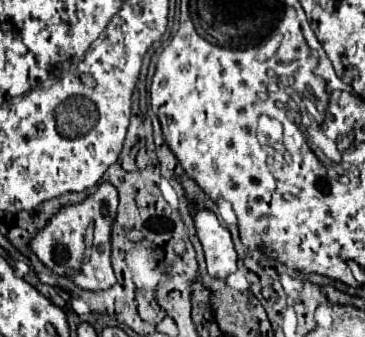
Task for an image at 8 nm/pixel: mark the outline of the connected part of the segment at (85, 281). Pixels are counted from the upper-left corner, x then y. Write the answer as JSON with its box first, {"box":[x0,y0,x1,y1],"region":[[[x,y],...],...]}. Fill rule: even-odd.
{"box":[29,183,117,291],"region":[[[101,183],[99,189],[89,195],[85,201],[81,203],[75,203],[75,205],[65,205],[61,207],[51,219],[49,223],[37,231],[29,243],[29,249],[39,257],[39,261],[49,267],[53,273],[57,275],[63,275],[63,277],[71,277],[73,283],[79,287],[79,289],[85,289],[85,291],[105,291],[109,287],[113,287],[117,283],[115,279],[115,273],[113,273],[113,267],[111,267],[111,227],[113,227],[113,221],[115,221],[115,215],[117,215],[117,189],[111,185],[111,183]],[[87,227],[93,227],[95,235],[93,235],[93,245],[91,245],[91,251],[87,251],[85,247],[85,231]]]}

